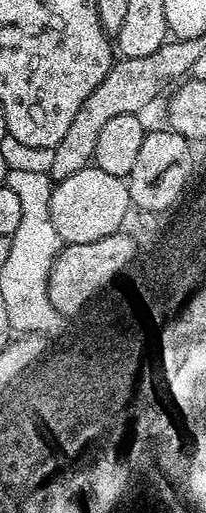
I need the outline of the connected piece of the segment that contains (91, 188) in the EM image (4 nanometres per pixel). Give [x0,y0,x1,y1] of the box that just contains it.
[50,167,131,245]

